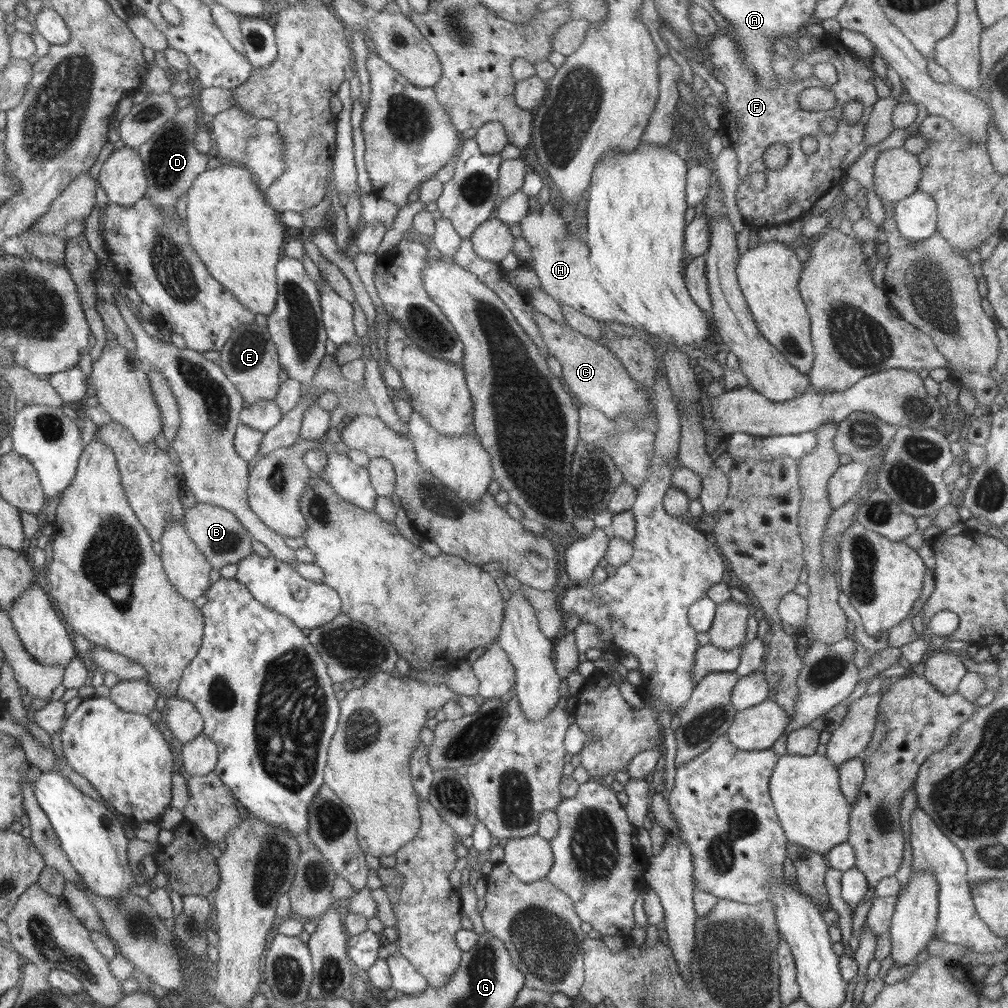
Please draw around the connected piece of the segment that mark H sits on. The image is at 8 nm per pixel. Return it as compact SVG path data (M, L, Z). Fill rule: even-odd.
M544 203L535 209L530 208L519 222L524 240L530 246L532 268L536 272L541 288L558 303L564 303L578 312L591 316L605 323L618 322L646 332L645 328L636 322L608 294L599 283L589 262L589 248L584 241L572 238L568 234L565 222L551 203Z

